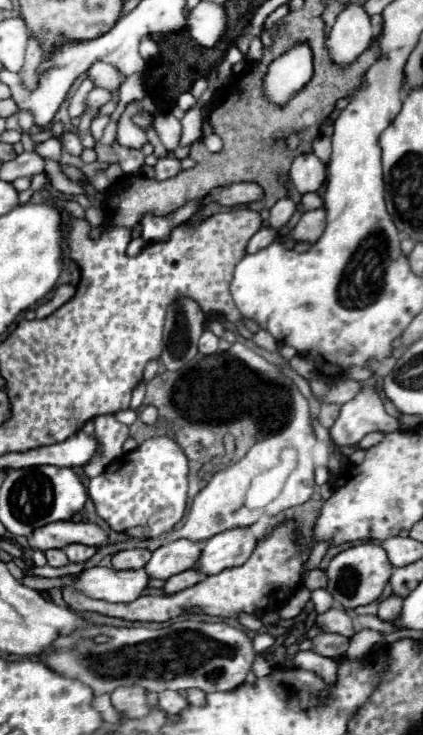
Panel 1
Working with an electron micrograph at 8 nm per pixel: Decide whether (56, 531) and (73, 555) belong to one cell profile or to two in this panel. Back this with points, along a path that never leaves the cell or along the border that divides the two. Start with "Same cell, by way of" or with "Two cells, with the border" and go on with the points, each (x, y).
Two cells, with the border (63, 549), (65, 548), (65, 546), (69, 546), (69, 544), (74, 543), (84, 544), (85, 546), (94, 546), (98, 549)

